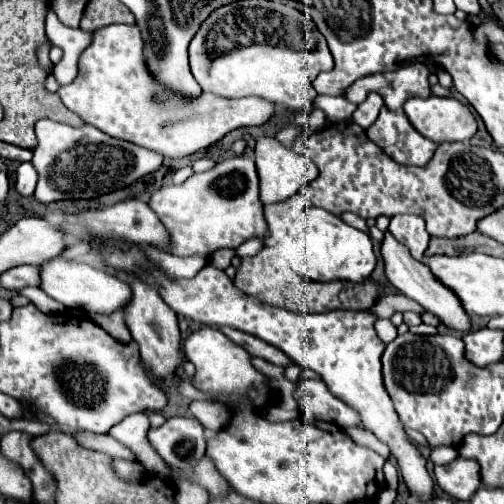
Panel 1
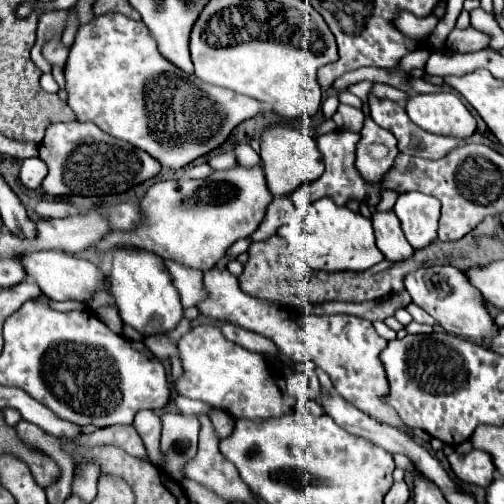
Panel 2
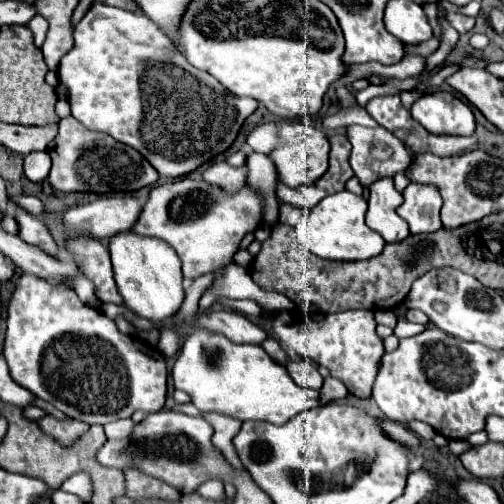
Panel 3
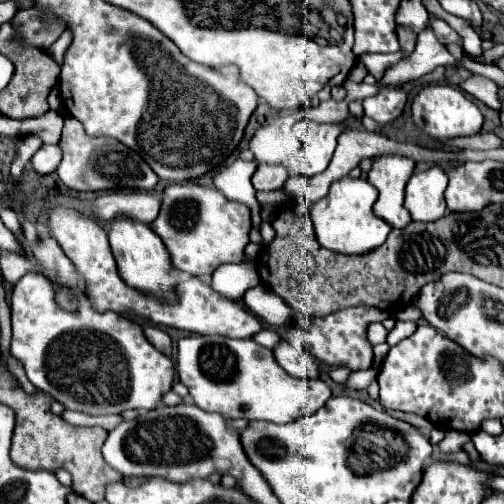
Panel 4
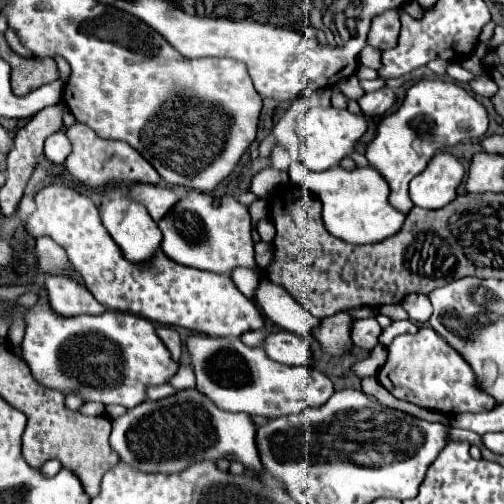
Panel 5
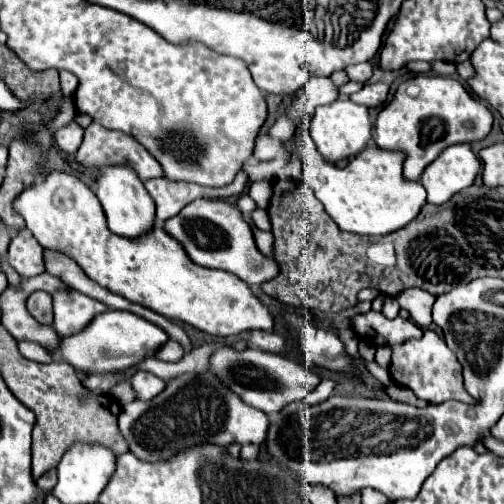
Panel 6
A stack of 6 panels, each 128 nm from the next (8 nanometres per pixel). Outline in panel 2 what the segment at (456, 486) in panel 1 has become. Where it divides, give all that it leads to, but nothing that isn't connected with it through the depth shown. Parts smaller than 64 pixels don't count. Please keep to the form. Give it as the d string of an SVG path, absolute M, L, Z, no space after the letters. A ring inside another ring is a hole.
M472 450L468 454L450 454L448 456L450 468L462 484L474 486L488 486L494 478L494 464L490 454L482 450Z

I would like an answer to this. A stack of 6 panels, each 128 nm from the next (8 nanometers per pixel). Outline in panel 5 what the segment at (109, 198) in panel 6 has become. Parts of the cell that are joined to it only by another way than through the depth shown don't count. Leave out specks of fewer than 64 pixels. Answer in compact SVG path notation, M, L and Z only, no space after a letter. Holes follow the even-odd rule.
M122 188L110 190L110 200L100 206L100 216L102 216L102 224L106 226L106 230L114 238L114 242L120 246L126 260L130 260L134 264L142 264L142 262L148 262L150 256L156 256L156 252L160 250L160 242L162 242L160 228L148 216L148 212L144 210L142 204L128 200L128 196Z

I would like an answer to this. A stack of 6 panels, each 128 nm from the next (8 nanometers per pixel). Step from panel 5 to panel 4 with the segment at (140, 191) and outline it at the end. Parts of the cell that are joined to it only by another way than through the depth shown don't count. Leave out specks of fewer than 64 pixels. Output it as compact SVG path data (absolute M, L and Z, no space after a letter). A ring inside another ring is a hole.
M146 192L104 194L92 202L94 218L106 224L110 224L120 216L150 224L158 216L158 210L160 210L160 198Z

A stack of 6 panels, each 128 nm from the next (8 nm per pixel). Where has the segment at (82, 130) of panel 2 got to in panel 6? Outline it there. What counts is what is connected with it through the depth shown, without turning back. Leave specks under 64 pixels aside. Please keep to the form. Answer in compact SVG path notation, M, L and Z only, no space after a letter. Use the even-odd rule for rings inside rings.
M90 124L84 130L84 140L76 152L76 162L80 166L86 168L104 168L104 166L128 166L132 168L140 180L148 180L148 178L160 178L162 168L160 164L146 152L146 148L142 148L142 144L136 144L136 140L132 136L126 136L124 132L116 132L116 130L106 130L100 124Z

